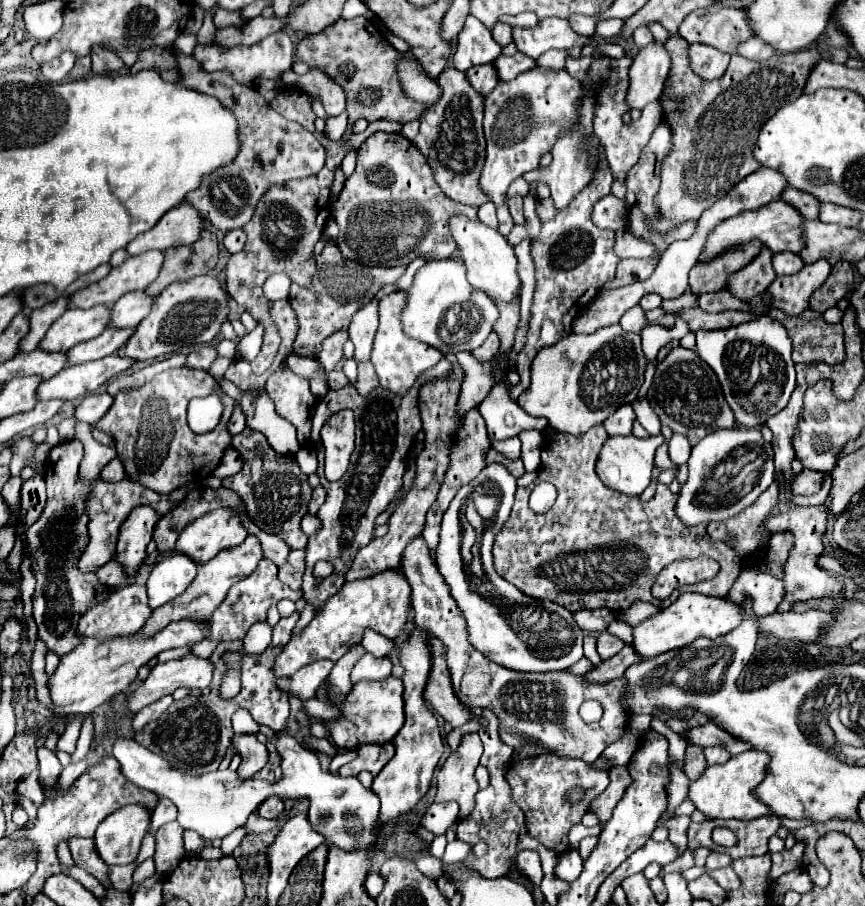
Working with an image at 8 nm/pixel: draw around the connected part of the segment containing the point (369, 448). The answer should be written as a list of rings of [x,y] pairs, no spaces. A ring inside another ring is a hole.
[[[442,359],[438,369],[432,369],[432,375],[430,373],[422,375],[404,397],[398,397],[382,387],[374,389],[368,397],[362,397],[356,393],[356,389],[352,385],[346,385],[338,391],[330,389],[327,393],[330,397],[325,396],[317,406],[312,415],[310,441],[315,443],[314,447],[317,449],[316,473],[320,477],[320,485],[328,491],[328,499],[316,513],[322,527],[314,535],[308,537],[306,573],[304,573],[304,583],[302,583],[304,599],[306,599],[306,603],[314,605],[314,609],[320,609],[320,605],[324,605],[324,601],[328,601],[328,597],[334,597],[340,591],[340,587],[344,585],[344,575],[350,569],[358,549],[362,545],[368,545],[372,539],[372,529],[374,529],[376,517],[386,509],[386,505],[392,501],[394,493],[402,485],[402,475],[406,471],[406,459],[408,459],[408,451],[412,447],[412,439],[422,429],[422,421],[418,415],[418,401],[416,401],[420,385],[440,379],[440,377],[448,377],[448,373],[452,371],[450,367],[452,365],[448,363],[448,359]],[[333,407],[348,407],[354,411],[356,421],[358,421],[358,447],[356,447],[356,451],[350,459],[350,467],[342,475],[342,479],[330,483],[324,477],[324,469],[322,469],[324,467],[324,447],[320,431],[331,415],[329,411]],[[318,561],[330,561],[334,565],[332,575],[324,577],[320,585],[316,585],[316,579],[312,575],[314,565]]]

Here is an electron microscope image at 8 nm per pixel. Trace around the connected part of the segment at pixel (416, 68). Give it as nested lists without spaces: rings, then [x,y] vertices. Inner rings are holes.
[[[398,61],[398,73],[406,95],[416,101],[436,103],[442,95],[440,85],[432,77],[428,77],[416,61]]]

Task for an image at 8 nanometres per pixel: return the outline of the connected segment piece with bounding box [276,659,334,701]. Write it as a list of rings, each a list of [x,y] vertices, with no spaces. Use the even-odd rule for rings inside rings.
[[[322,659],[322,661],[306,665],[304,669],[296,671],[290,677],[280,677],[276,683],[278,683],[280,689],[284,689],[288,693],[294,693],[298,699],[306,701],[306,699],[316,695],[316,691],[322,685],[322,681],[330,675],[332,667],[334,667],[332,661]]]

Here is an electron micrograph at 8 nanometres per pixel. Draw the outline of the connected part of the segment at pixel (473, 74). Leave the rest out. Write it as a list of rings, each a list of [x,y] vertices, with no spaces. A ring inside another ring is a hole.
[[[492,63],[468,69],[468,79],[470,79],[472,87],[482,95],[488,95],[496,87],[496,83],[500,81],[496,77],[496,69],[492,69]]]

